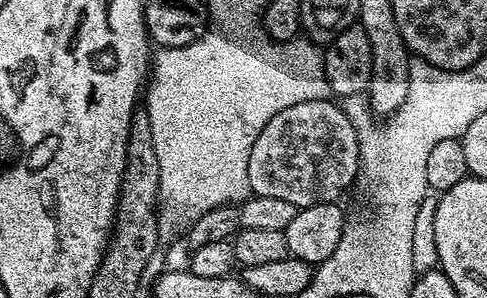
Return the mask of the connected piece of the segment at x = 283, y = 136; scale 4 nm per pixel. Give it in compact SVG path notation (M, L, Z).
M327 98L325 100L313 100L312 102L296 102L296 106L288 106L288 110L280 110L280 114L276 114L276 118L272 118L268 122L268 126L264 126L264 130L260 130L260 138L256 138L256 143L252 146L252 154L248 158L248 182L250 183L251 193L255 196L267 196L268 198L281 198L283 201L292 202L292 205L296 208L307 208L308 206L316 206L317 204L332 204L341 201L342 195L349 190L350 187L355 187L356 181L360 176L360 142L358 141L358 131L356 126L352 126L352 122L348 118L348 114L344 109L342 109L341 103L335 102L333 104L333 99Z

